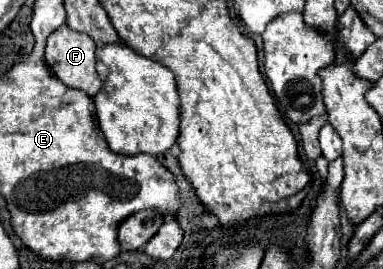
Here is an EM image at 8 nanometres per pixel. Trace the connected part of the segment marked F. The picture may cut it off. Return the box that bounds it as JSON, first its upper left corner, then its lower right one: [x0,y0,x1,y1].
[46,25,100,97]

